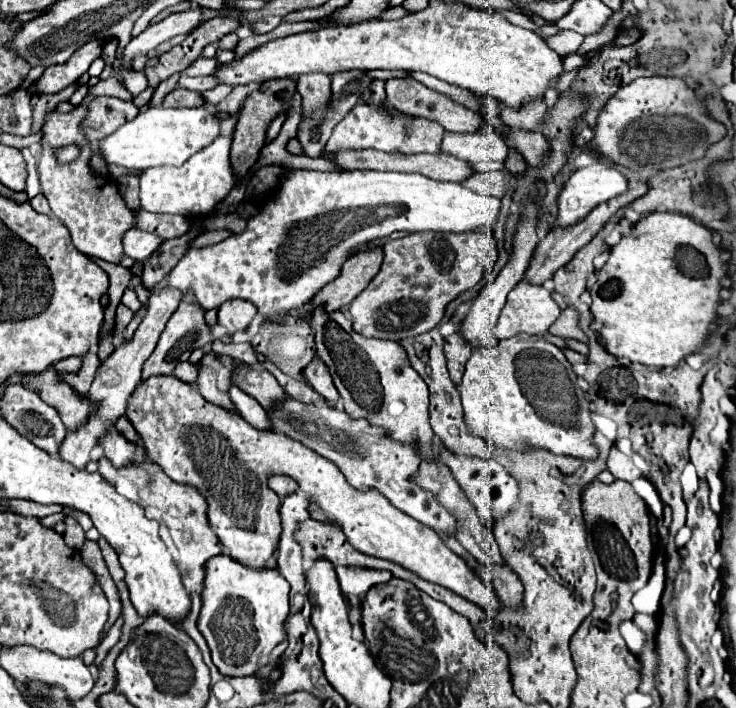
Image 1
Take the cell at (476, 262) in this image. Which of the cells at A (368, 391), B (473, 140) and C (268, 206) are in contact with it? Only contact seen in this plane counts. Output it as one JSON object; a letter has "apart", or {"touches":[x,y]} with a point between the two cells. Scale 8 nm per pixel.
{"A":{"touches":[363,335]},"B":"apart","C":{"touches":[438,231]}}

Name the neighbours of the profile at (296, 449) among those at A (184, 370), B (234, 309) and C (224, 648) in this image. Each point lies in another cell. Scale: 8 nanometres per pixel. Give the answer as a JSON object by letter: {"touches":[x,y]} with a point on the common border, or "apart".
{"A":{"touches":[182,380]},"B":"apart","C":{"touches":[243,563]}}

